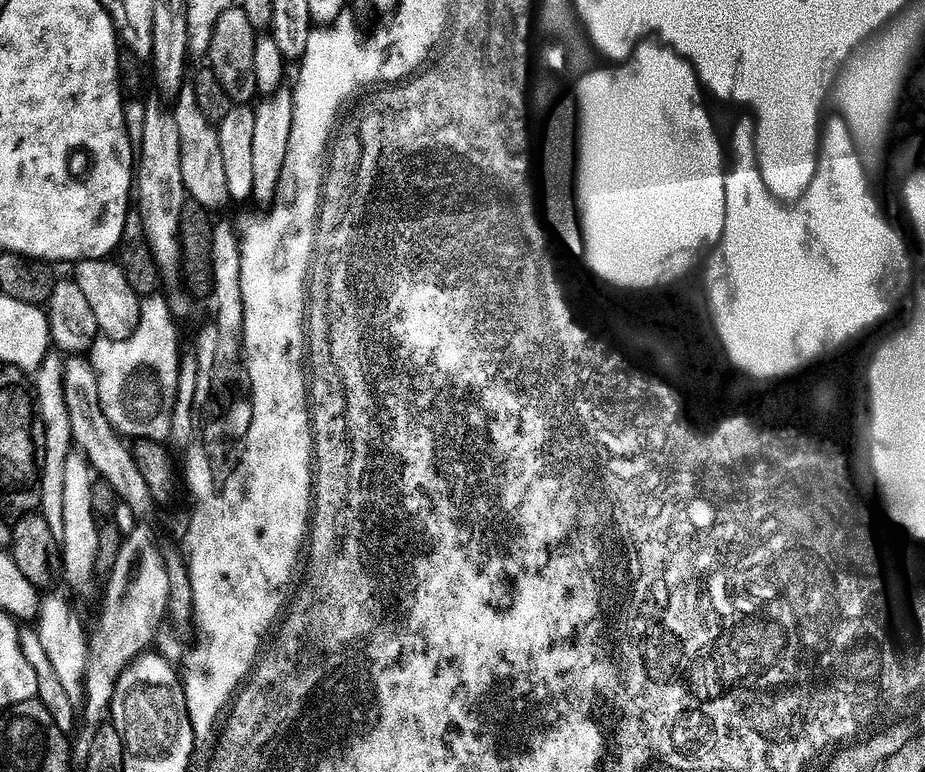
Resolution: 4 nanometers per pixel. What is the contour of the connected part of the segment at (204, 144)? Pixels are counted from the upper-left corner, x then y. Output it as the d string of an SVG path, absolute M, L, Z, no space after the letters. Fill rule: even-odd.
M192 86L180 91L180 97L174 102L176 133L180 136L180 157L182 158L182 182L189 197L209 210L229 207L228 187L226 186L226 166L222 162L220 134L215 123L204 117L200 109L200 100Z

